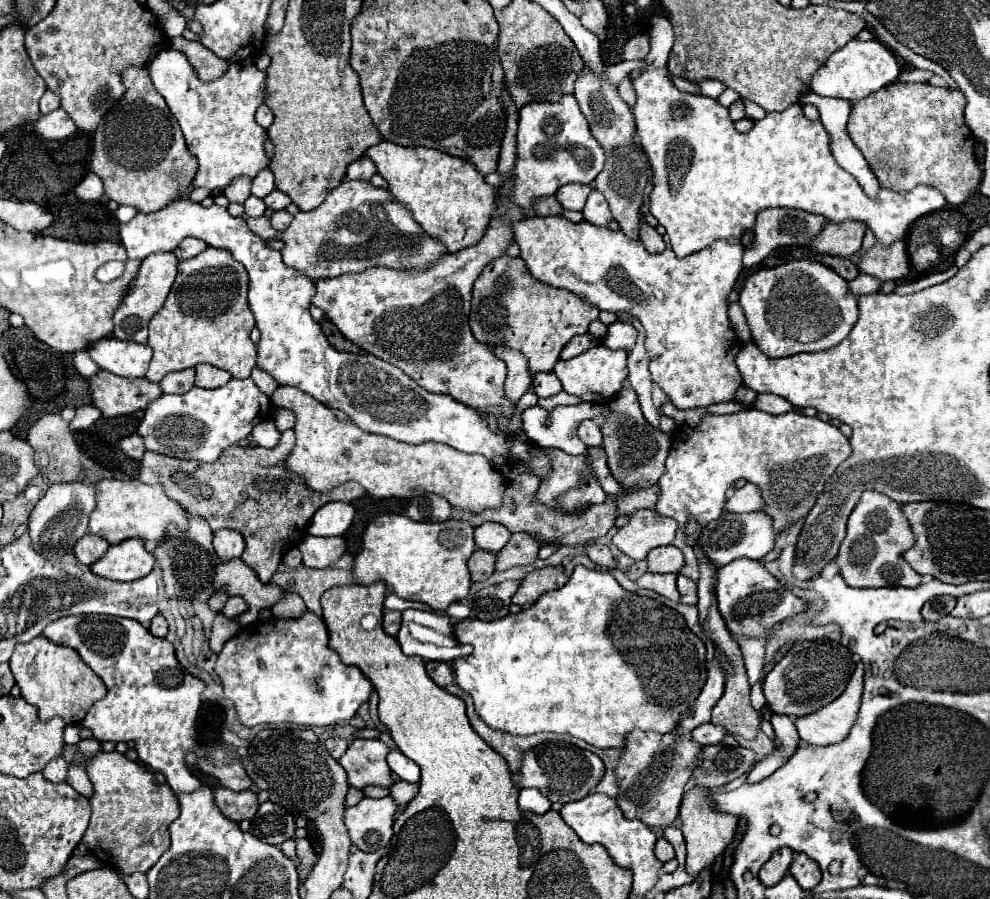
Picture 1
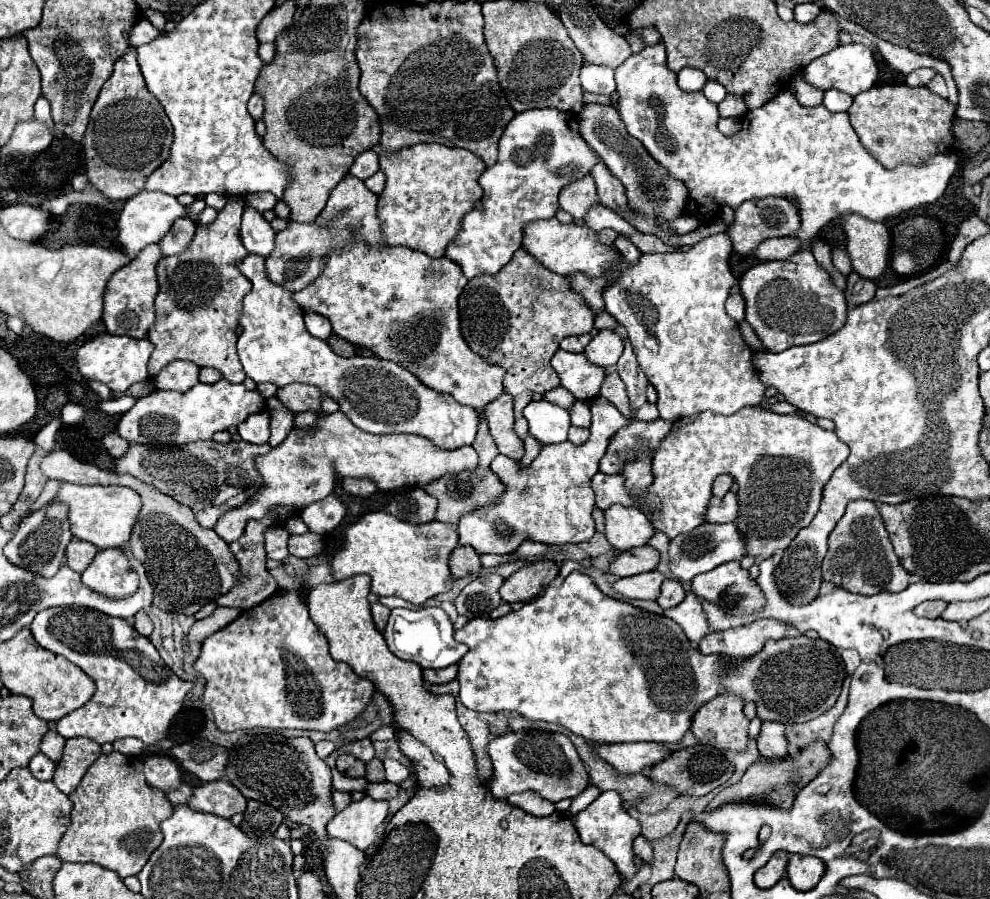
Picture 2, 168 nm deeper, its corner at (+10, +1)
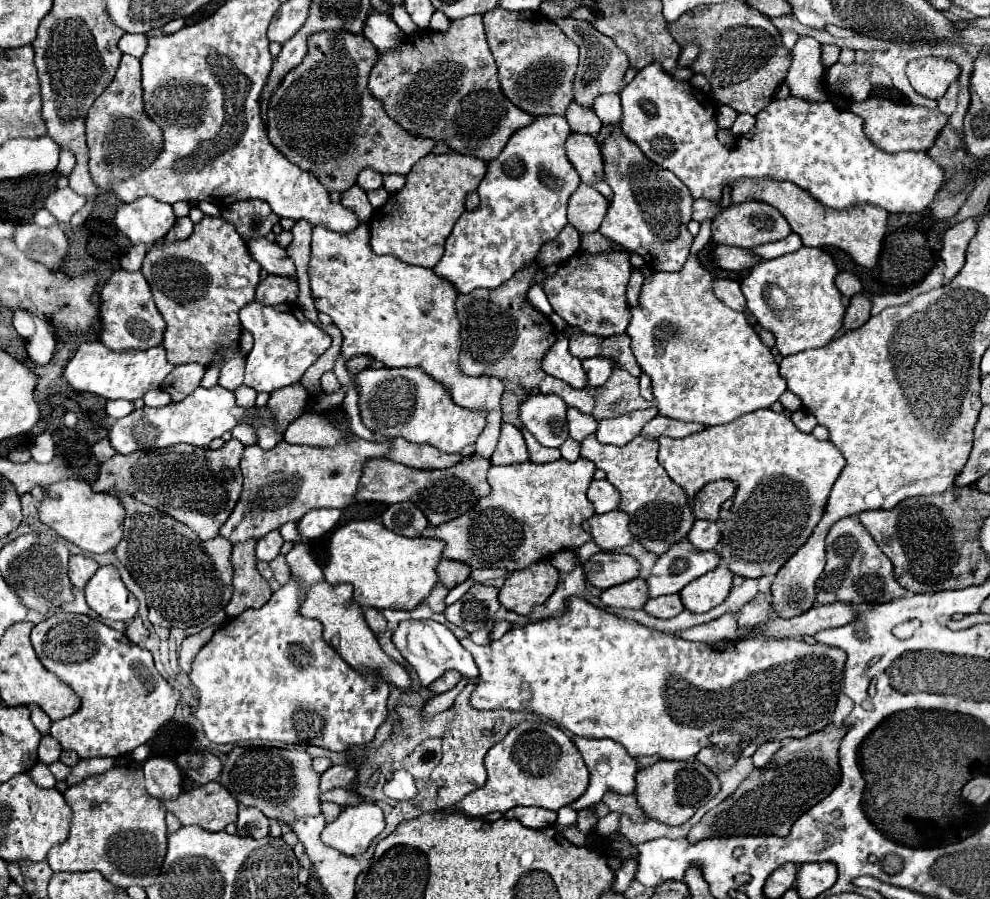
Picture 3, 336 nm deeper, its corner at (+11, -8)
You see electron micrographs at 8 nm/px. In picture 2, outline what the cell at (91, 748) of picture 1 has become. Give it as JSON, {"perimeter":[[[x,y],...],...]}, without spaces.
{"perimeter":[[[68,738],[62,760],[56,766],[52,782],[64,792],[70,794],[80,784],[88,766],[102,754],[100,746],[86,738]]]}

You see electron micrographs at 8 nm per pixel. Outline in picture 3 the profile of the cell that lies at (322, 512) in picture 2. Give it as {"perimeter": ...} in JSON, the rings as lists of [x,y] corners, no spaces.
{"perimeter":[[[315,509],[309,511],[297,525],[305,539],[317,539],[329,533],[337,525],[339,517],[341,517],[339,509]]]}

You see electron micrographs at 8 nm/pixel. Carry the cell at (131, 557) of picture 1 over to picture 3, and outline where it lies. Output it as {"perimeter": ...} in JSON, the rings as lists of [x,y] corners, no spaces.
{"perimeter":[[[113,565],[97,569],[95,577],[85,585],[85,599],[93,611],[113,621],[131,621],[139,607],[137,599],[127,591]]]}

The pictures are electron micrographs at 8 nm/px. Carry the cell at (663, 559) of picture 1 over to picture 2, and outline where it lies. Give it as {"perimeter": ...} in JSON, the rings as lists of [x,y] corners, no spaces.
{"perimeter":[[[650,546],[630,548],[626,552],[618,552],[616,558],[610,562],[610,574],[618,578],[642,574],[654,570],[658,564],[658,552]]]}

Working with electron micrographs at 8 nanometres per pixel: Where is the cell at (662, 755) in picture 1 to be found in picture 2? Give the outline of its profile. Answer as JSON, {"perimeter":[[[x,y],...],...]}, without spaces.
{"perimeter":[[[754,620],[752,624],[744,624],[738,628],[730,628],[724,632],[710,632],[702,642],[700,650],[704,654],[724,654],[732,658],[744,658],[754,656],[758,650],[764,648],[766,640],[780,640],[786,636],[786,630],[792,628],[786,622],[780,620]]]}

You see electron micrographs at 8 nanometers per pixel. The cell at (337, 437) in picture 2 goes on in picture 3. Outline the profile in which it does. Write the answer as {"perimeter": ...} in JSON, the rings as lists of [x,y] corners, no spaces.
{"perimeter":[[[333,409],[331,413],[331,423],[343,431],[343,439],[335,447],[309,447],[309,445],[289,445],[287,441],[279,441],[271,451],[263,451],[261,447],[245,447],[243,459],[241,459],[241,473],[243,473],[243,493],[229,515],[229,519],[221,525],[219,535],[225,537],[231,545],[235,543],[245,543],[249,539],[261,539],[265,533],[279,529],[287,521],[299,521],[307,511],[321,509],[321,507],[335,507],[343,509],[351,503],[359,477],[363,473],[363,467],[369,459],[385,459],[385,455],[391,449],[389,441],[367,441],[359,435],[355,435],[349,429],[349,417],[341,409]]]}

